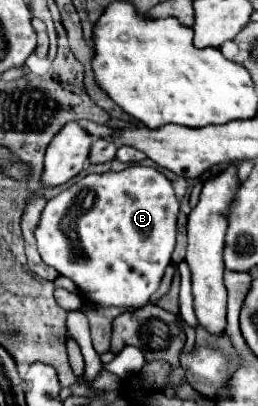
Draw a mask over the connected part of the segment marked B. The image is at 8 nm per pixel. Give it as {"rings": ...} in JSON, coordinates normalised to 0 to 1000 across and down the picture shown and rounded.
{"rings":[[[516,404],[469,424],[337,429],[182,498],[136,562],[143,611],[174,650],[205,655],[229,675],[298,700],[314,739],[337,739],[322,749],[399,759],[554,759],[616,709],[640,660],[663,645],[663,626],[678,616],[686,527],[694,493],[671,458],[609,414]]]}

